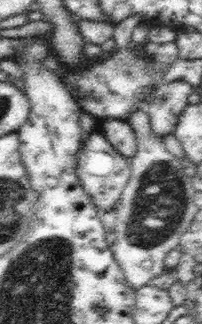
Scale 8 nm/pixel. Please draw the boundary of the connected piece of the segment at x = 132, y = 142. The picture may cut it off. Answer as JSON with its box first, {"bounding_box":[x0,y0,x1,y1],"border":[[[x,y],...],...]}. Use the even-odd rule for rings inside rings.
{"bounding_box":[100,119,138,158],"border":[[[106,119],[101,123],[100,132],[121,155],[130,158],[138,152],[137,136],[128,121]]]}

